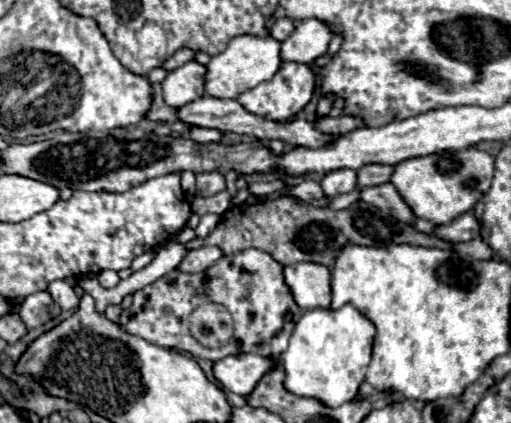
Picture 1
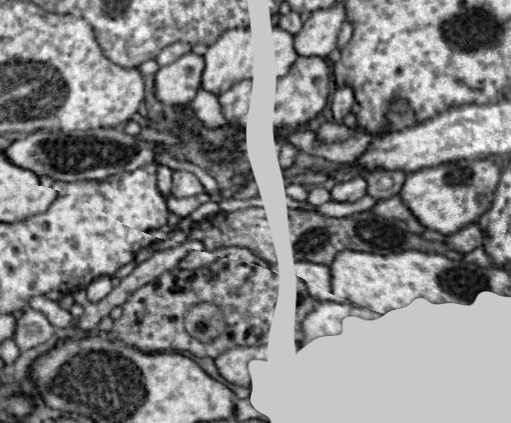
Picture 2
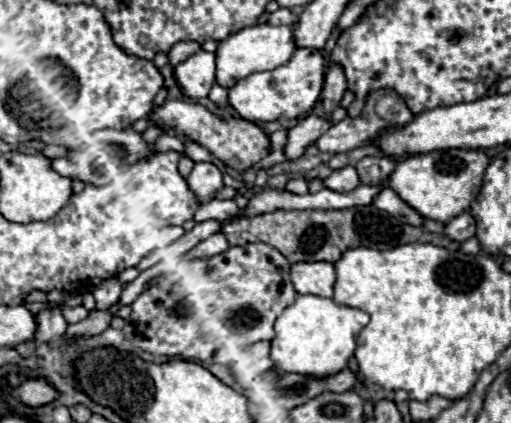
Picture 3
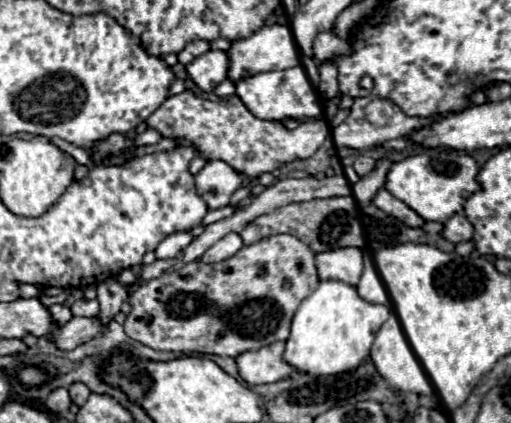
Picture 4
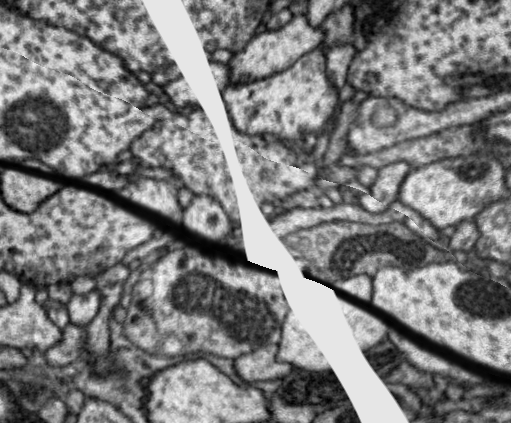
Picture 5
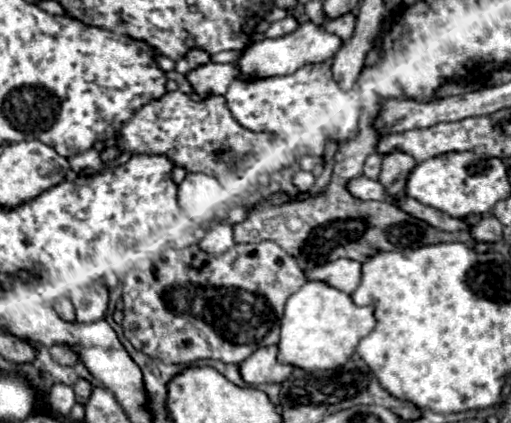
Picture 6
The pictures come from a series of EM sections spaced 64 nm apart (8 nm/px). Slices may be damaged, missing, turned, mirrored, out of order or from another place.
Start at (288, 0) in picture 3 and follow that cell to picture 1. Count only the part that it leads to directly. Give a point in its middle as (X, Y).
(447, 41)

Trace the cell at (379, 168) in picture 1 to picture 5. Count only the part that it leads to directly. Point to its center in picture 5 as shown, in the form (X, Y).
(367, 175)

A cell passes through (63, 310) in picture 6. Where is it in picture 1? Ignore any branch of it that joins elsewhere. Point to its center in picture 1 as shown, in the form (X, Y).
(38, 309)

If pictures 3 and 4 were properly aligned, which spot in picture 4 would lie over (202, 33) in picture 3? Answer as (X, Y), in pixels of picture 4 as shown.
(207, 34)

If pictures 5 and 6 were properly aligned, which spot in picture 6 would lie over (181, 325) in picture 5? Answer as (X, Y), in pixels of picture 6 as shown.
(175, 330)

